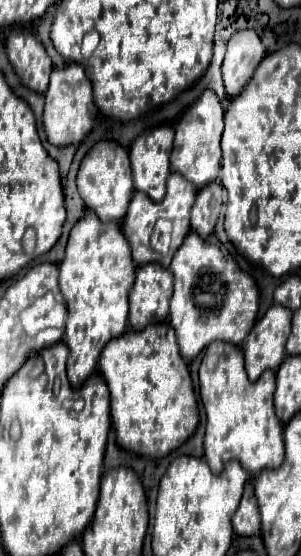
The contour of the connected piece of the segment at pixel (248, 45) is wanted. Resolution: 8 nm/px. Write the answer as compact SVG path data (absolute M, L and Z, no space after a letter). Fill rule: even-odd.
M244 30L232 36L232 40L228 42L226 58L222 62L222 80L228 98L234 98L244 90L264 56L266 52L256 32Z

